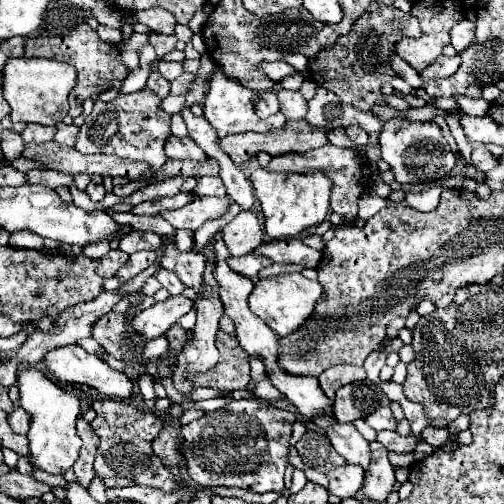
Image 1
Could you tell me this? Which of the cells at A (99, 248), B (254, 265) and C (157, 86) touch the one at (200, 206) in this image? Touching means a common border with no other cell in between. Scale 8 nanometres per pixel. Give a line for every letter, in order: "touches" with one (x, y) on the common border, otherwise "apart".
A: apart
B: apart
C: apart

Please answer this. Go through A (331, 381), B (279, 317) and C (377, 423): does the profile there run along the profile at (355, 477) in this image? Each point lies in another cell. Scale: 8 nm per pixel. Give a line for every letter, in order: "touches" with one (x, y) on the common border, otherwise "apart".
A: apart
B: apart
C: apart

